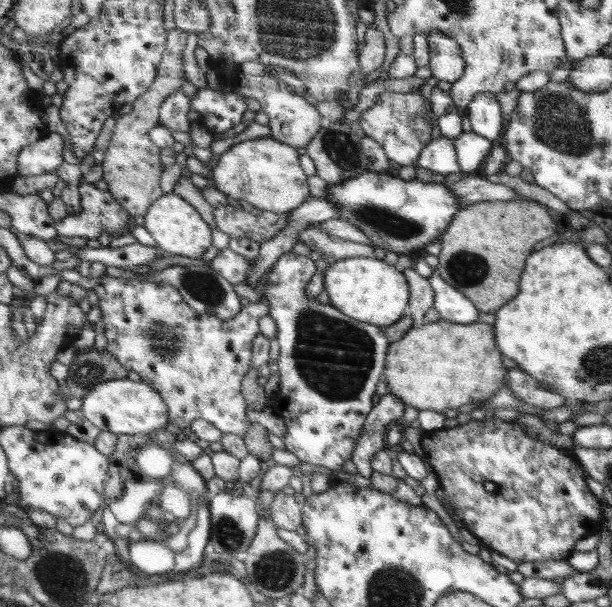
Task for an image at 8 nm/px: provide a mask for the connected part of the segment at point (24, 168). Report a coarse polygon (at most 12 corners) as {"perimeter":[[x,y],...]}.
{"perimeter":[[51,132],[18,156],[19,175],[61,167],[64,143]]}

